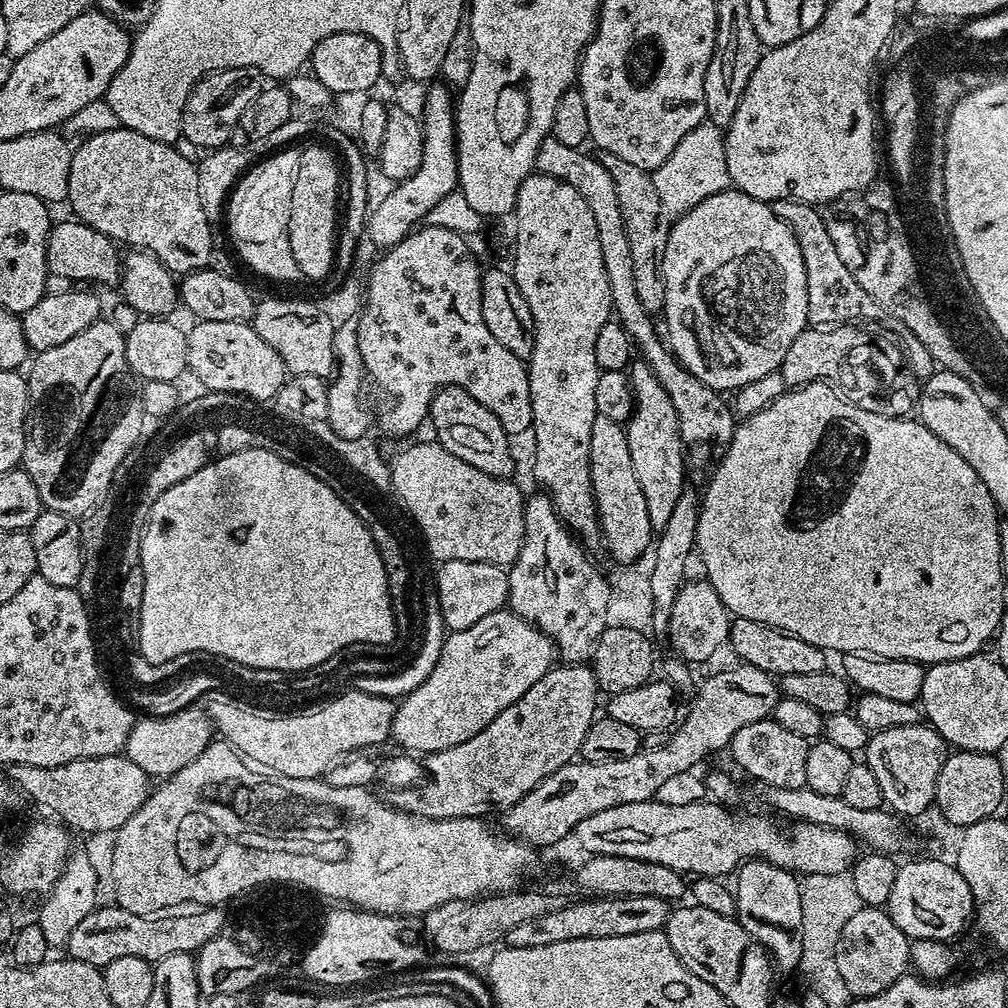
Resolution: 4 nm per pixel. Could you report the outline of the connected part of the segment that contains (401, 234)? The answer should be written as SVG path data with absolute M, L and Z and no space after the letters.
M436 82L427 89L422 115L424 126L424 149L422 162L410 178L399 181L393 192L388 192L368 213L366 240L377 244L380 250L393 248L402 242L423 221L442 198L457 191L460 175L456 161L456 113L454 96L448 84Z

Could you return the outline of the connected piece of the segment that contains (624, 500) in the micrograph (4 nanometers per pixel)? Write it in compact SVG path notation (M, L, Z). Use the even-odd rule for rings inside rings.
M597 415L594 430L590 433L590 482L603 547L608 547L617 565L634 563L647 547L654 544L654 529L650 526L650 513L646 510L642 486L638 486L638 478L630 462L625 425L609 416Z

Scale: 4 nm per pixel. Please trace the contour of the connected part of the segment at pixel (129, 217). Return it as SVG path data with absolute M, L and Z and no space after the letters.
M123 126L111 127L75 145L66 201L67 207L72 207L71 215L98 234L106 234L121 245L128 244L124 246L129 249L153 252L161 264L174 274L187 274L207 268L214 247L213 225L202 206L202 198L198 198L196 164L188 161L179 152L179 147L146 138Z

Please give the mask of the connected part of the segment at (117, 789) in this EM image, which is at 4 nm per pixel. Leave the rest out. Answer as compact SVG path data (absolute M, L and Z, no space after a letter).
M126 754L119 756L103 756L102 758L82 758L78 762L62 762L62 766L22 766L21 764L10 764L6 768L6 776L9 781L17 789L20 788L37 804L40 808L45 808L45 813L51 814L59 823L67 826L69 829L77 828L80 832L108 832L107 834L115 833L116 829L122 827L132 815L134 815L143 804L148 800L150 791L150 777L142 770L142 766L138 766L135 762L130 762L130 758Z

